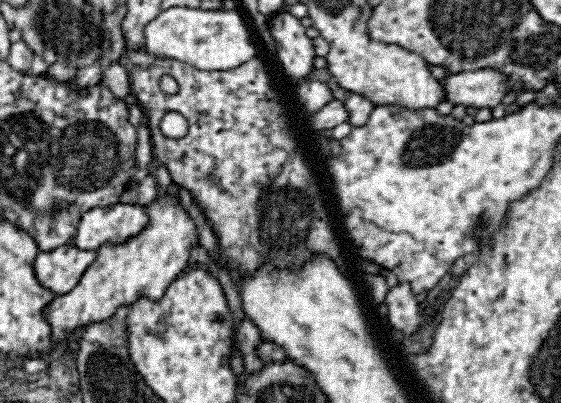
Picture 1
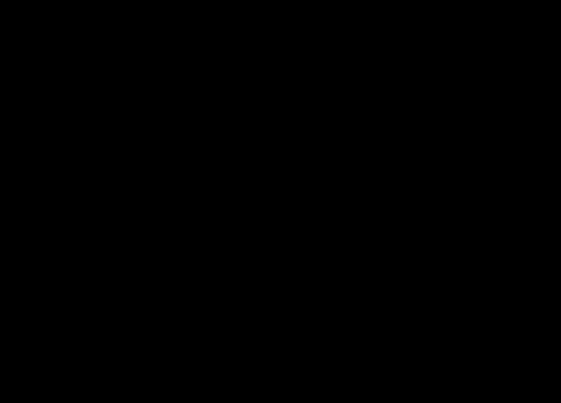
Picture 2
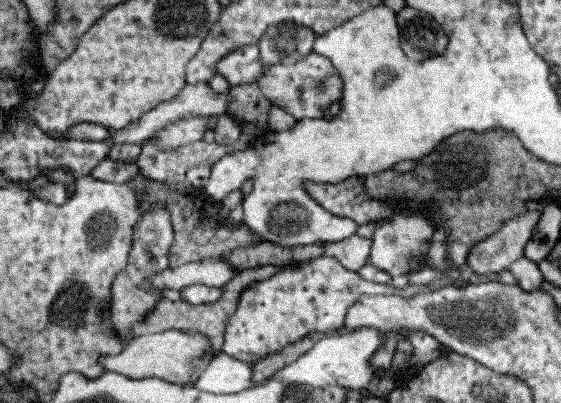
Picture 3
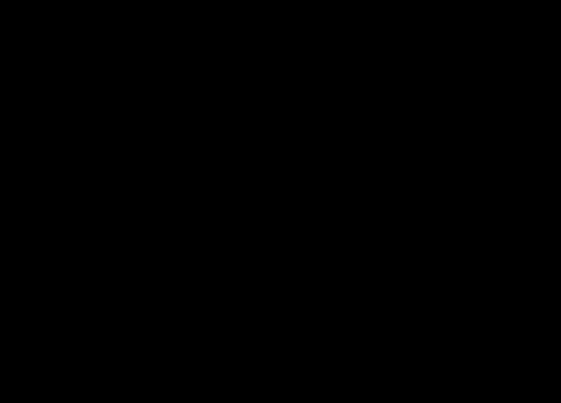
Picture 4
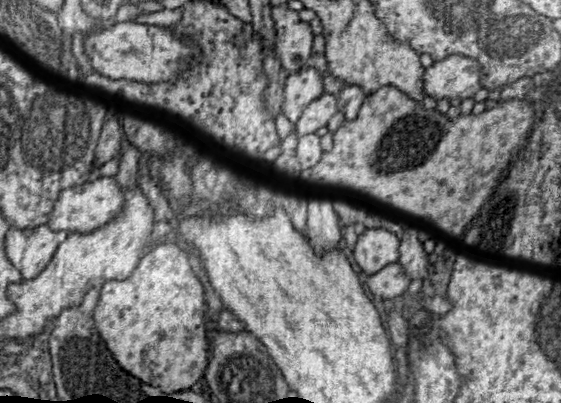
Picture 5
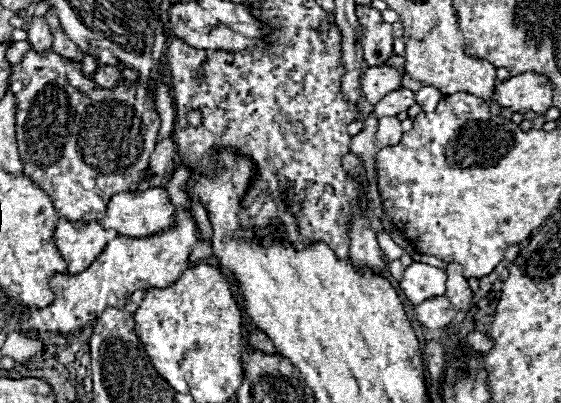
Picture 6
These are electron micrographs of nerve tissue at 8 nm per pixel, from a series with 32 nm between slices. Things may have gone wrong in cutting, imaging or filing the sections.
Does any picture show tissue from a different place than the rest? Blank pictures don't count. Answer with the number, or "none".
3

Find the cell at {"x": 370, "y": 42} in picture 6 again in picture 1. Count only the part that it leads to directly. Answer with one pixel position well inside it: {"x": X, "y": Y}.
{"x": 295, "y": 55}

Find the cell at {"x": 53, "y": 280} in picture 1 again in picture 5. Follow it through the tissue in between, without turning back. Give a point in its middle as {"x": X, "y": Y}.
{"x": 30, "y": 251}

